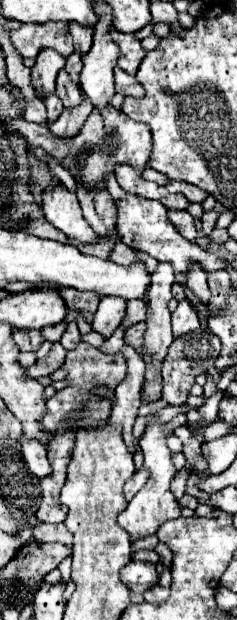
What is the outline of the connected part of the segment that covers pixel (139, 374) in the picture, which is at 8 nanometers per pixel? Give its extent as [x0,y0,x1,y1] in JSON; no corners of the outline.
[108,346,144,454]

